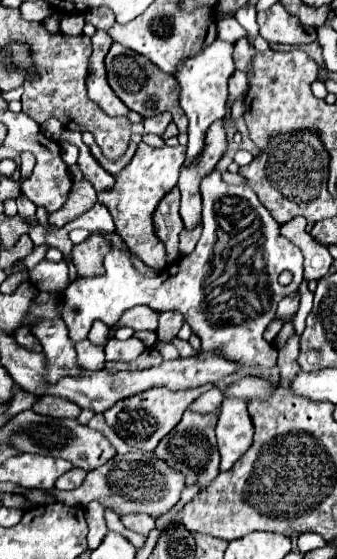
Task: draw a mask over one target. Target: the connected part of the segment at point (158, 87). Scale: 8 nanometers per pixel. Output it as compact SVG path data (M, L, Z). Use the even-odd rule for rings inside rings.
M113 44L107 58L105 58L105 66L107 66L107 80L109 86L113 88L113 92L117 94L117 98L121 102L125 102L125 106L129 106L129 110L137 112L143 118L151 118L155 114L161 112L171 112L173 114L173 122L178 126L179 132L187 132L188 119L185 112L181 110L177 98L179 98L179 84L171 74L165 74L163 70L159 70L153 62L149 62L145 56L123 48L121 44Z

